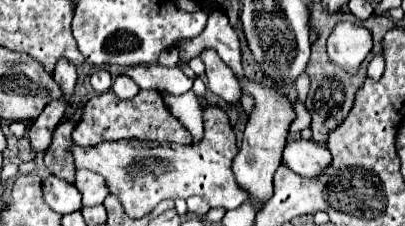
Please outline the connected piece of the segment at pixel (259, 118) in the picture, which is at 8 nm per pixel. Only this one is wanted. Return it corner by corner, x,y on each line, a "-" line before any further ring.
243,79
241,89
253,97
255,107
249,115
249,123
243,133
239,155
233,161
233,173
239,185
251,195
255,203
269,201
273,193
273,175
277,167
281,165
281,153
283,153
283,145
287,145
289,125
295,119
295,107
293,107
293,101
287,97
287,93
275,85
265,85
265,83

